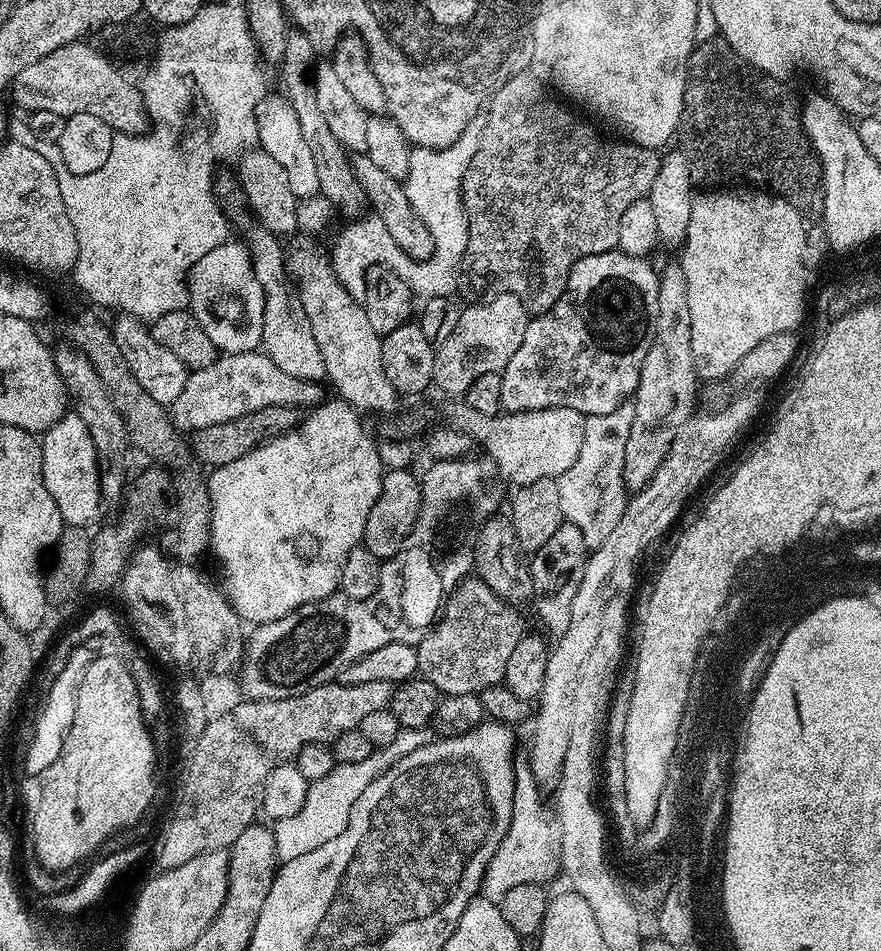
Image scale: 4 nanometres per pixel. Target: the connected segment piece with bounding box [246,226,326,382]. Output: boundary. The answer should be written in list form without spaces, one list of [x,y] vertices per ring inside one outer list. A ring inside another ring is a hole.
[[[259,226],[253,228],[246,239],[246,247],[251,258],[251,269],[263,292],[262,350],[286,374],[306,381],[323,381],[326,374],[322,352],[314,339],[310,318],[302,307],[300,292],[288,274],[285,247],[272,232]]]

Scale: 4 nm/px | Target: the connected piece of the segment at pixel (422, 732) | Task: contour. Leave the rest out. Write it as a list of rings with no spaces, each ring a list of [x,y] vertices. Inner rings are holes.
[[[431,727],[427,728],[401,728],[398,738],[390,742],[390,746],[382,746],[373,750],[370,758],[362,762],[350,762],[349,764],[337,764],[326,774],[326,778],[318,778],[311,781],[306,790],[306,802],[302,802],[302,810],[294,814],[294,818],[282,818],[275,821],[272,833],[276,843],[276,859],[283,862],[290,858],[298,858],[302,854],[310,854],[310,850],[318,850],[318,846],[330,842],[330,838],[338,838],[342,830],[346,830],[350,810],[354,802],[358,802],[362,790],[370,786],[383,772],[388,772],[394,762],[406,758],[412,750],[418,750],[427,744],[433,744],[437,735]]]

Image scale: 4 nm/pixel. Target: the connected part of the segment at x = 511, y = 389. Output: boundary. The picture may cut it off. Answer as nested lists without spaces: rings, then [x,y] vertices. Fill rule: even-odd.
[[[613,250],[590,254],[573,266],[562,298],[554,302],[549,312],[541,312],[529,319],[522,346],[514,350],[514,358],[506,362],[500,373],[502,409],[505,413],[569,408],[578,410],[587,418],[610,414],[629,398],[635,397],[642,362],[646,362],[658,322],[660,276],[657,269],[655,272],[648,263],[647,259]]]

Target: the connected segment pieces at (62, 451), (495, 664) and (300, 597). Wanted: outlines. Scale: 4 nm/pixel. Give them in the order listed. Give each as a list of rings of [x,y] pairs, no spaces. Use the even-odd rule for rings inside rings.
[[[66,414],[54,426],[43,433],[40,440],[42,450],[42,478],[50,498],[58,506],[65,525],[70,528],[87,529],[100,516],[100,461],[96,458],[94,442],[90,430],[82,423],[82,418],[75,414]]]
[[[465,578],[447,593],[442,611],[428,633],[415,645],[418,672],[423,679],[434,682],[444,696],[479,694],[501,683],[506,662],[526,635],[526,628],[513,605],[503,601],[479,578]]]
[[[339,398],[333,400],[332,402],[325,401],[311,409],[296,427],[290,429],[287,439],[292,440],[292,445],[288,448],[288,460],[276,460],[277,441],[266,440],[254,450],[250,450],[250,454],[242,454],[242,458],[237,458],[236,461],[230,462],[226,466],[211,469],[210,475],[207,477],[206,483],[212,503],[210,552],[211,555],[216,555],[216,560],[220,563],[220,572],[224,575],[222,591],[229,603],[232,604],[232,608],[240,615],[241,621],[252,620],[253,625],[274,622],[278,618],[286,618],[286,614],[298,610],[304,604],[318,602],[322,598],[333,595],[340,586],[342,566],[346,566],[346,554],[350,554],[350,550],[354,550],[363,541],[366,518],[382,490],[386,469],[379,458],[377,441],[372,441],[368,437],[363,422],[359,420],[361,417],[358,415],[357,409],[351,407],[347,400]]]

